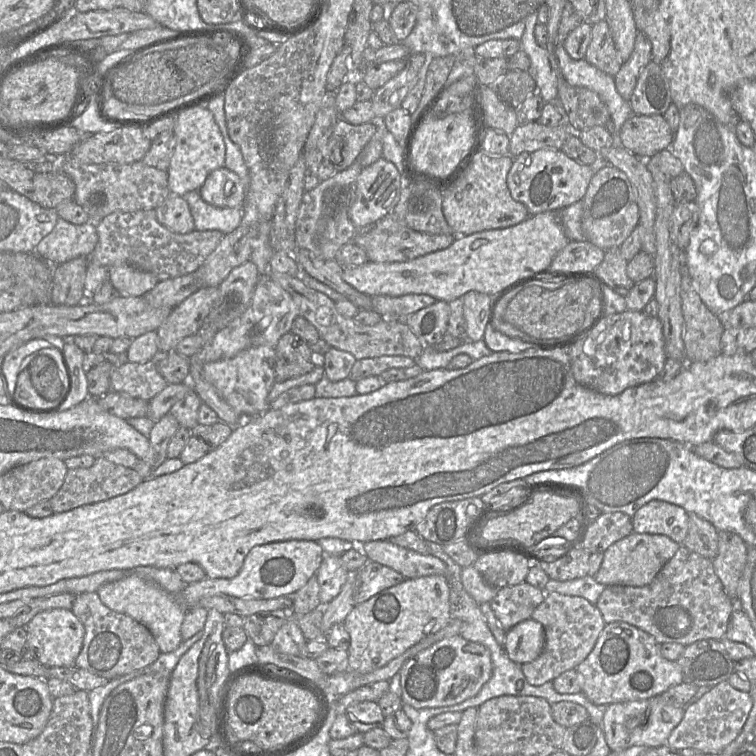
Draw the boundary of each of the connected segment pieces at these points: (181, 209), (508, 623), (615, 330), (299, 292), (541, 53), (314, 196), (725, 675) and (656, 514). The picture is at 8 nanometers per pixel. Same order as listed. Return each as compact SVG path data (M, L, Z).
M170 195L155 212L158 222L172 232L187 234L195 230L189 205L182 196Z
M526 581L499 588L490 607L504 630L530 619L533 611L545 599L546 592Z
M626 310L607 315L595 329L569 350L573 375L578 383L602 394L617 395L625 389L651 382L664 368L667 359L664 346L662 323L644 311Z
M270 271L270 278L286 290L296 303L299 315L307 319L331 347L347 351L357 360L376 358L381 356L408 356L417 359L423 352L425 345L412 332L404 319L381 319L375 325L363 325L353 318L342 316L336 309L335 302L327 295L309 288L300 276L290 276L285 273Z
M537 11L525 18L525 31L521 38L521 49L530 58L531 66L528 71L536 81L537 92L547 103L558 97L557 77L551 67L548 50L538 45L535 40L534 30L538 23L537 18Z
M358 160L347 169L337 172L331 178L303 195L295 225L295 239L298 248L313 252L318 258L334 260L338 250L352 242L357 228L349 217L349 209L355 200L356 181L363 167Z
M703 639L685 646L676 661L683 673L684 682L698 687L713 687L728 680L735 671L735 662L720 640Z
M651 500L638 509L631 519L633 532L664 535L680 545L689 529L687 511L662 500Z

